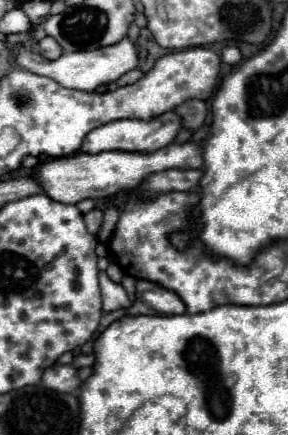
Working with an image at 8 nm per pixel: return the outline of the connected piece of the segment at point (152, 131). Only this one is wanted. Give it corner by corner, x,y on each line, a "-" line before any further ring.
166,112
154,120
114,120
108,122
94,132
90,132
84,138
82,152
86,154
100,154
100,152
110,152
110,150
120,150
120,152
140,152
140,154
152,154
160,148
166,148
168,144
174,142
178,130
180,130
180,118
174,112

